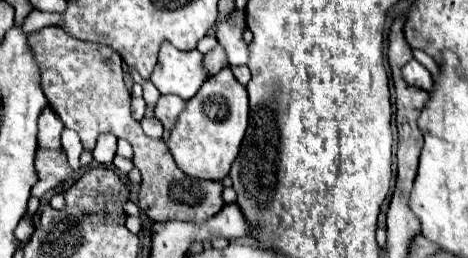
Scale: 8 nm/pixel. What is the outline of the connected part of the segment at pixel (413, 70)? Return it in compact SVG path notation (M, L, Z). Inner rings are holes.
M416 59L408 61L408 65L404 65L402 73L404 73L404 79L414 87L432 87L430 73Z

